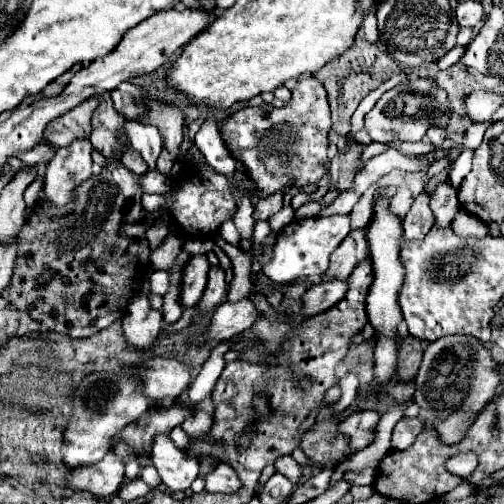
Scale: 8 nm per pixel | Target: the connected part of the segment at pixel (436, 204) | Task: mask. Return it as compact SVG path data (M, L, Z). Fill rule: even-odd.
M441 182L431 194L431 210L435 214L435 224L437 226L451 224L459 208L461 206L457 202L457 190L451 186L451 182Z

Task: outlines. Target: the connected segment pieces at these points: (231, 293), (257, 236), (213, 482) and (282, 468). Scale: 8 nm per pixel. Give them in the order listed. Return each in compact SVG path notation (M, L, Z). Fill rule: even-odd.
M225 244L223 248L227 252L227 256L233 262L233 280L229 284L226 299L229 302L238 302L244 298L248 298L251 294L251 274L249 274L249 262L251 256L239 248L233 248L229 244ZM231 248L231 250L227 250Z
M267 220L257 222L257 226L255 226L255 234L253 234L253 246L257 248L257 246L259 246L259 242L261 242L269 232L271 232L271 226L269 226L269 222L267 222Z
M221 462L211 474L205 476L205 490L209 492L229 492L231 494L231 492L237 492L239 488L241 488L241 480L237 472L225 462Z
M281 456L275 462L277 472L285 474L289 480L293 480L293 484L297 484L301 480L301 466L291 458L291 456Z

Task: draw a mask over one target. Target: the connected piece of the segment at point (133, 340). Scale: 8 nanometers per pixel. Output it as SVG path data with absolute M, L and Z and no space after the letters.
M133 298L127 306L127 316L123 318L125 338L135 348L147 348L159 336L163 322L163 312L149 306L147 298Z

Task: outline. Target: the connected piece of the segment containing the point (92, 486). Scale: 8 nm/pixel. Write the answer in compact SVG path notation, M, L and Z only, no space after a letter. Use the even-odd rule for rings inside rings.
M111 446L111 452L103 460L87 466L75 466L67 478L67 486L73 490L87 490L99 498L111 498L121 488L123 478L125 464L113 454Z

